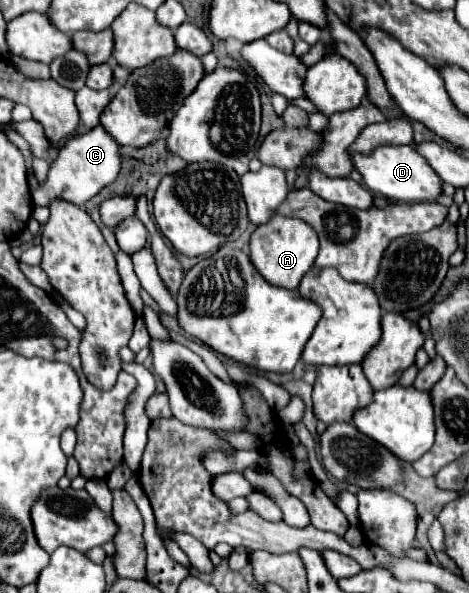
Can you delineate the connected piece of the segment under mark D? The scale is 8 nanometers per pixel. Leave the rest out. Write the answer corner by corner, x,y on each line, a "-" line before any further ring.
383,145
373,149
369,155
353,153
351,163
355,171
363,177
363,183
379,195
399,203
417,203
417,201
435,201
441,195
443,181
427,165
427,161
411,145

